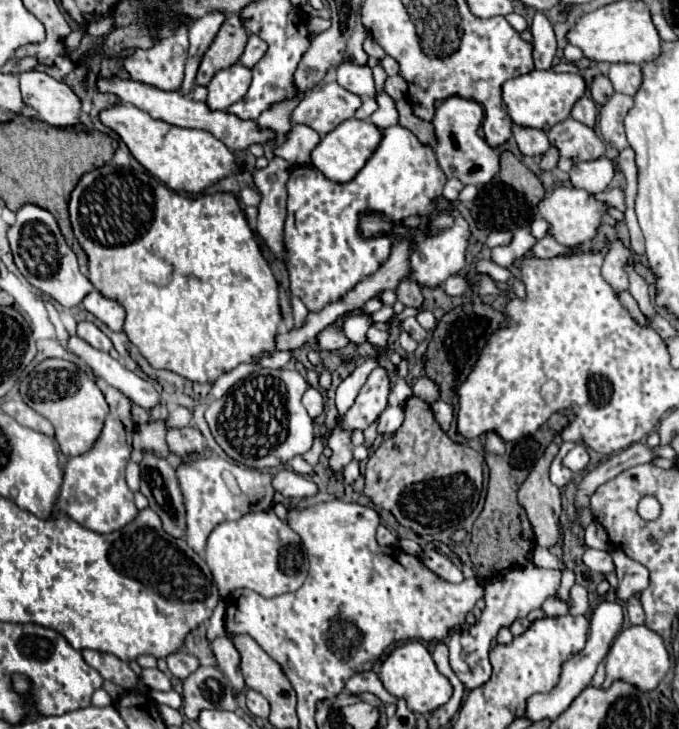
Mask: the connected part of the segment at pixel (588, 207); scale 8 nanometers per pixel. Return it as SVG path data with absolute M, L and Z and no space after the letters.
M556 186L552 192L548 192L540 204L538 204L538 212L540 216L550 224L548 234L564 244L564 246L576 246L580 242L590 240L596 234L596 228L602 220L602 214L606 210L606 204L596 200L592 194L588 194L586 190L578 190L578 188L568 188L568 186Z

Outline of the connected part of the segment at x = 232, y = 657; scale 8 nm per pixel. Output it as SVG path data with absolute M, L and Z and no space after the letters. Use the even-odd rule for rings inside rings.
M226 634L214 638L212 652L214 652L214 658L218 662L218 668L228 676L234 692L244 690L244 680L240 674L240 654L238 654L232 638L228 638Z

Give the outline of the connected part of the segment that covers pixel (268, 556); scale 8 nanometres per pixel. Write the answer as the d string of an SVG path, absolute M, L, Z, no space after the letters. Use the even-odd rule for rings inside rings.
M272 510L252 512L240 520L218 524L207 539L206 562L222 598L236 588L254 590L264 598L294 592L304 584L308 574L308 556L302 538Z

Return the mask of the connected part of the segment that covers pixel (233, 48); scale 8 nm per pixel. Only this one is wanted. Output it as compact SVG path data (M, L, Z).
M240 16L226 18L226 22L220 26L214 42L210 44L210 48L206 50L206 54L200 62L200 68L196 74L196 84L206 86L218 70L232 66L240 58L240 54L246 46L246 38L248 36L240 22Z

